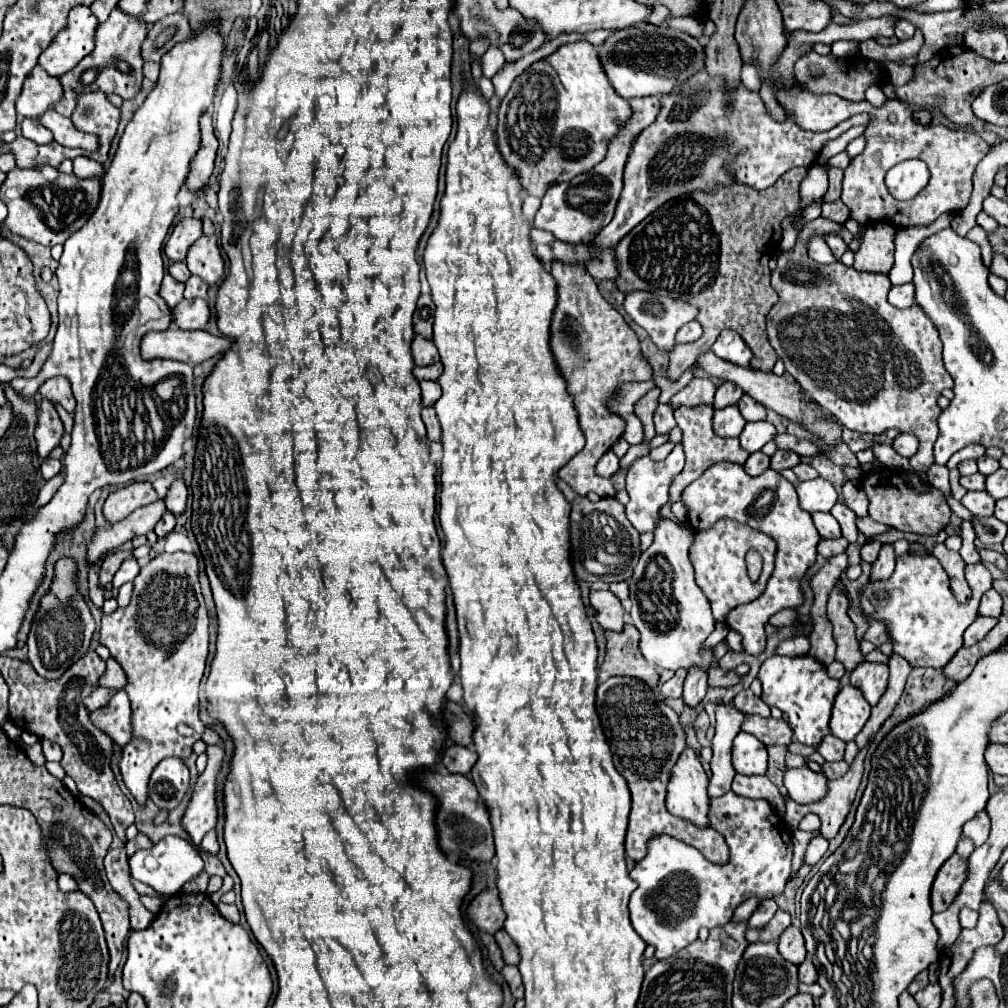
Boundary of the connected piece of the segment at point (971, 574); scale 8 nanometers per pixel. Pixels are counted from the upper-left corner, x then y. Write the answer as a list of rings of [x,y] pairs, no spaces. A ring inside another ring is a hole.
[[[900,555],[890,579],[868,583],[862,591],[864,611],[886,623],[894,641],[894,651],[902,655],[912,667],[944,667],[962,647],[962,633],[978,617],[980,597],[992,587],[992,575],[982,565],[966,565],[966,581],[972,589],[972,599],[960,605],[950,587],[948,573],[934,555]]]

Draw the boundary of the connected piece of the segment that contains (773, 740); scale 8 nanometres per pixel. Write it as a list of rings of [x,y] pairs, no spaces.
[[[758,715],[748,717],[742,723],[742,731],[752,733],[756,739],[760,739],[764,745],[790,745],[792,741],[792,729],[784,719],[764,719]]]

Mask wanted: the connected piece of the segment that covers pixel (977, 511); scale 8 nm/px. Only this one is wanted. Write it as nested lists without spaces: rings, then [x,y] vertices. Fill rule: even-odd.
[[[968,491],[964,497],[962,497],[962,505],[972,511],[974,515],[980,515],[980,517],[988,517],[988,515],[994,515],[994,499],[986,493],[986,491]]]

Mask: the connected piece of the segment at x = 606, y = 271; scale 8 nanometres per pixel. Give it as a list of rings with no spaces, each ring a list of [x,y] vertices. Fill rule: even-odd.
[[[600,251],[600,255],[596,255],[586,269],[594,279],[616,279],[614,251]]]

